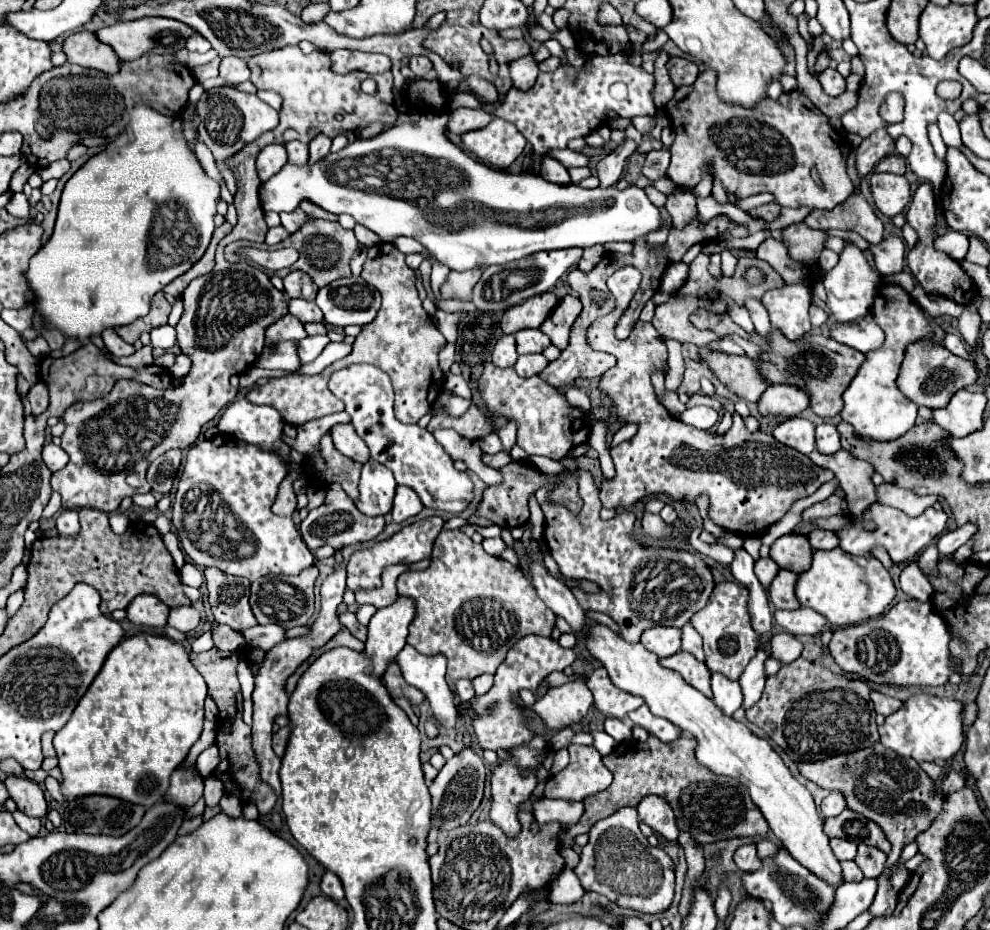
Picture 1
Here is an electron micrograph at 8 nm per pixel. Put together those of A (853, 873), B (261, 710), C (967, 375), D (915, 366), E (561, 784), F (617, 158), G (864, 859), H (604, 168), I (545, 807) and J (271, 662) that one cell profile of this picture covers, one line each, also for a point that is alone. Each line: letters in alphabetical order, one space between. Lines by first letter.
A
B J
C D
E
F H
G
I

